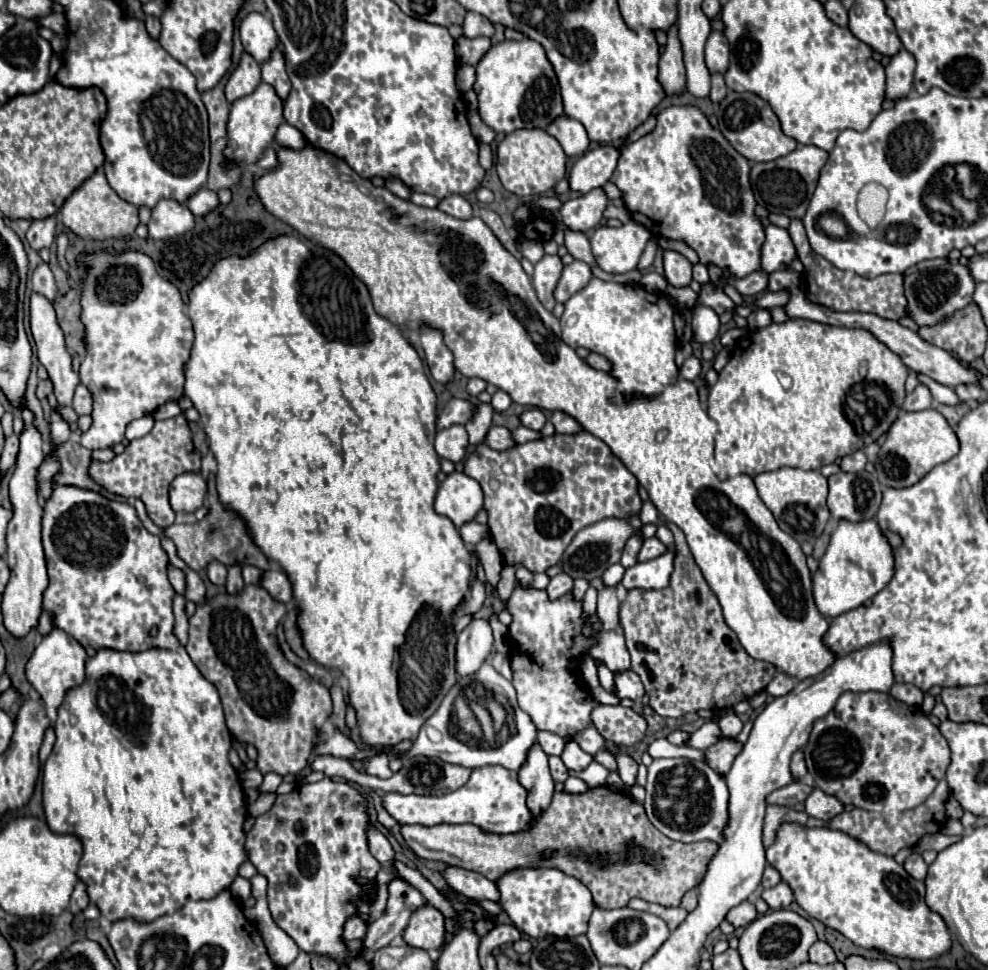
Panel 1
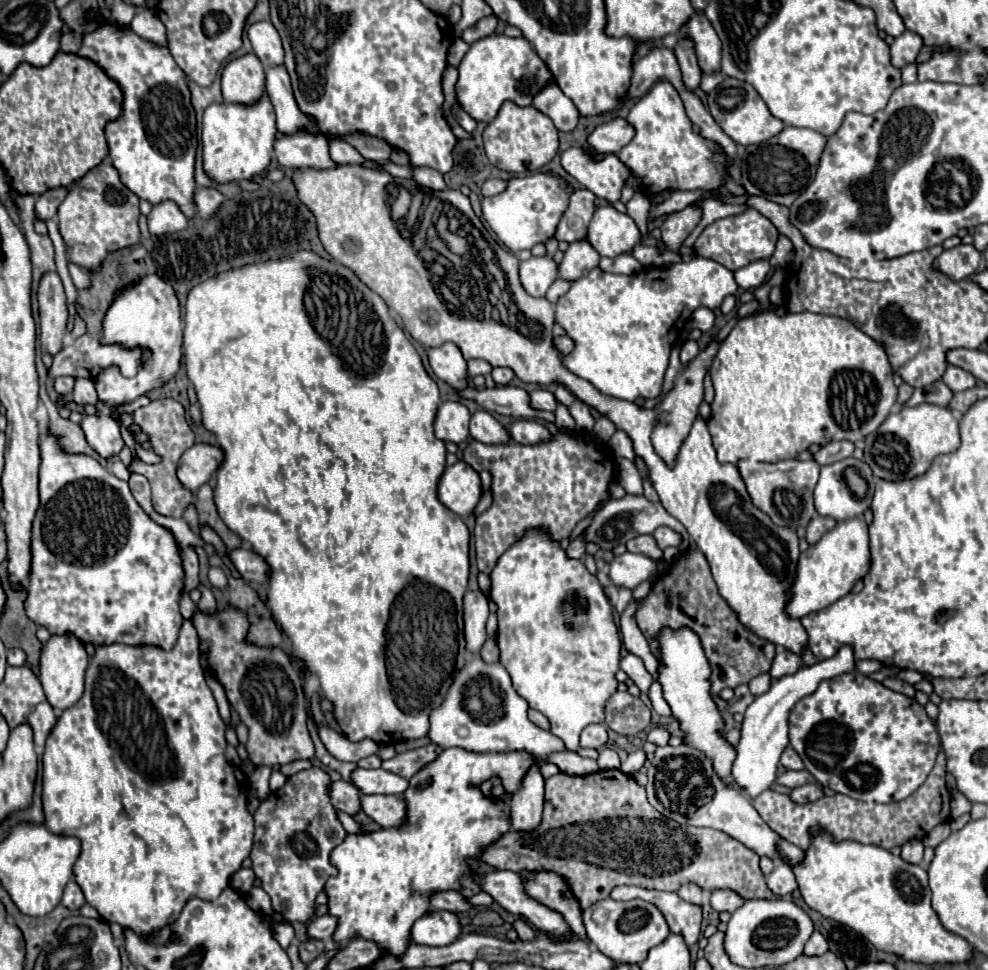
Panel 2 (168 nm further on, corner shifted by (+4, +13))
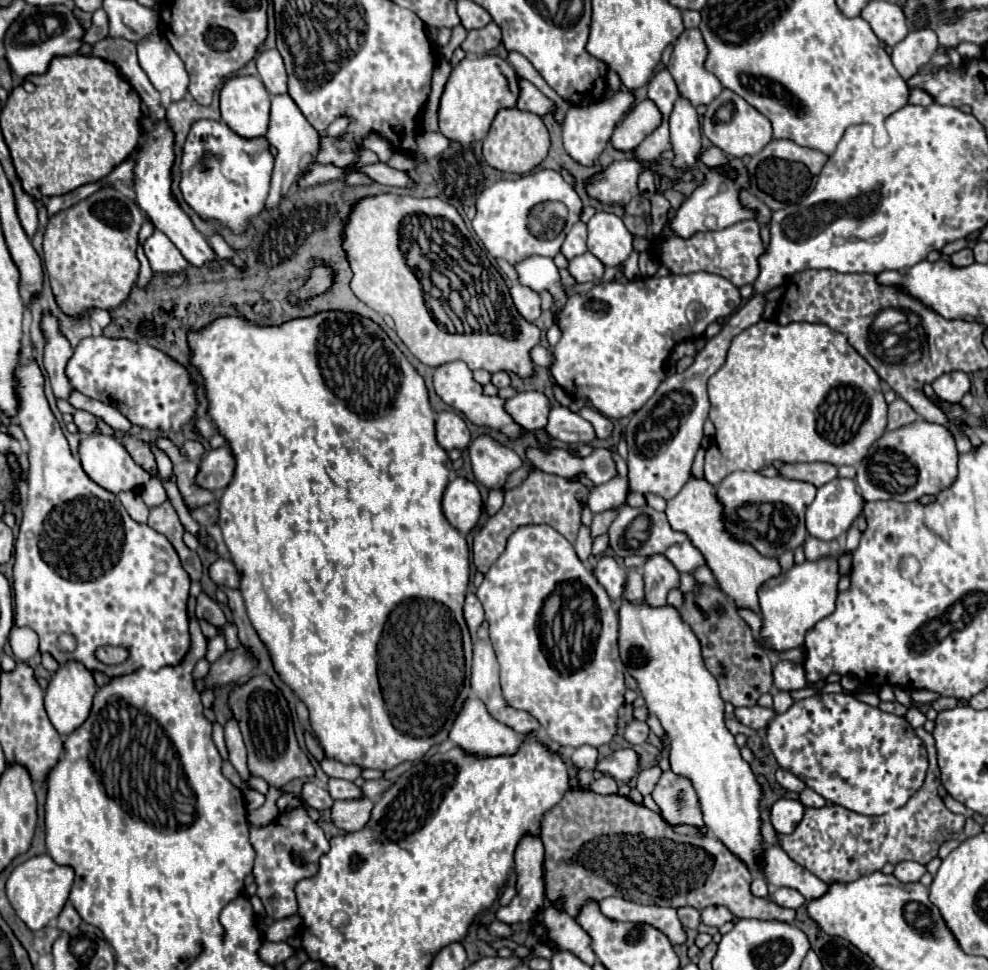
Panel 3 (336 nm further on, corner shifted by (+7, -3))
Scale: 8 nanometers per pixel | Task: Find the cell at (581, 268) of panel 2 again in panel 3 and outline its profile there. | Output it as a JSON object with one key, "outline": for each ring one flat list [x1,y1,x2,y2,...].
{"outline":[[585,252,569,260,569,274,575,278,577,284,599,282,603,278,603,272,605,272,605,266,591,252]]}

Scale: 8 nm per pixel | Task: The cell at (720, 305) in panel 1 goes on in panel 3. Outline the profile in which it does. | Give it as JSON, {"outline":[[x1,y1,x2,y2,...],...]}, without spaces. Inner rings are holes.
{"outline":[[695,272,687,276,663,276,663,278,639,278,627,284,597,282,583,294,573,294,565,302,565,308,557,312,555,320,561,328,561,340,553,348,555,364,551,376,555,382,575,400,589,400,607,418,625,418,645,406,665,380,665,362,671,350,683,342,699,338,705,328,729,314,741,304,739,290,725,278,709,272],[687,308,695,308,695,322,687,318]]}

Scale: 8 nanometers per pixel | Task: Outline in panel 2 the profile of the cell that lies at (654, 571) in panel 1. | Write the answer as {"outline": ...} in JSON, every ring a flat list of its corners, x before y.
{"outline":[[624,552,620,556,614,556,608,566,610,566,608,576,612,578,612,582,616,586,624,586,630,590,658,572,658,562,648,560,648,556,640,556,634,552]]}

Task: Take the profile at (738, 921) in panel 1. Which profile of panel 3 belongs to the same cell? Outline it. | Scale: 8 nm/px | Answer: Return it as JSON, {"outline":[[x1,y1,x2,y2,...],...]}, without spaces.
{"outline":[[709,906,701,912,701,920,707,924,707,926,723,926,725,922,731,922,733,920,733,914,725,908,725,906]]}

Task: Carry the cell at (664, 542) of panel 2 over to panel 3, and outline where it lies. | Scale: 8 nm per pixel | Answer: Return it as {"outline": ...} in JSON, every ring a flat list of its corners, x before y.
{"outline":[[685,540,683,544,669,546,669,548,665,550,665,558,667,558,679,572,691,572,693,568,705,564,703,554,701,554,689,540]]}

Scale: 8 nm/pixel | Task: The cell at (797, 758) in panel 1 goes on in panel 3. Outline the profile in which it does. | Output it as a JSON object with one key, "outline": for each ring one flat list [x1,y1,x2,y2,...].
{"outline":[[783,768,777,770,777,782,779,782,785,790,791,790,791,792,801,792,801,790,805,788,805,784,803,784,795,774,791,774,789,770,783,770]]}

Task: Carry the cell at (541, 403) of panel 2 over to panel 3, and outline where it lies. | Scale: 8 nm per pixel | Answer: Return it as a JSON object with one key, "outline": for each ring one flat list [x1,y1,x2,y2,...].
{"outline":[[551,406,549,424,545,430,553,438,563,440,567,444,589,444,591,440,595,440,593,426,579,414,573,414,569,408,563,406]]}

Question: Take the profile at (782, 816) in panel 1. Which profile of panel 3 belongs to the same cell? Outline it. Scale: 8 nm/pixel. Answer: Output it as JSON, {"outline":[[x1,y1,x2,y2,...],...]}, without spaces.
{"outline":[[917,728,915,732,929,752,929,770,921,790,917,790,903,808,883,816,861,816,835,804,827,804,823,808,807,808,803,820,791,834,777,834,777,844,789,854,791,860,813,872,825,884,835,880,847,882,881,870,887,862,899,864,903,860,915,860,919,864,927,864,933,856,937,856,943,842,959,838,965,826,965,816,949,812,937,794,941,780,935,740,925,728]]}

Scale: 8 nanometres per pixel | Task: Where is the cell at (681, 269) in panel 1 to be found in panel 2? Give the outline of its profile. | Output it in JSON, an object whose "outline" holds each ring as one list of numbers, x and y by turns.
{"outline":[[690,204,684,210,672,212,666,216,662,224,662,240,670,250,678,250,684,242,684,238,698,226,702,218,702,206,700,204]]}

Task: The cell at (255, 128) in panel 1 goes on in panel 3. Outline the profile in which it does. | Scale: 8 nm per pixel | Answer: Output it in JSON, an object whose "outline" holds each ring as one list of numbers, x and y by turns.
{"outline":[[199,120,191,126,183,148,181,192,185,202,201,218,213,218,229,226,233,232,243,232,265,206,271,170,273,154,269,152,269,140,265,136,243,138,225,122]]}

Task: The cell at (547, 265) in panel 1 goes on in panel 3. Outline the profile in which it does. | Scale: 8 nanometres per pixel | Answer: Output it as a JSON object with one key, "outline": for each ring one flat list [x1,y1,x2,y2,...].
{"outline":[[513,284,511,296,513,296,513,302,515,302,515,306,523,318,527,318,529,322,535,322,541,316,539,292,533,292,531,288,525,288,523,284]]}

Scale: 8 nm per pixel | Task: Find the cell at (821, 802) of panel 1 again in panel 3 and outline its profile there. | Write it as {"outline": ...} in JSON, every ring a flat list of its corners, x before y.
{"outline":[[777,800,771,808,773,828,781,834,791,834,803,818,803,804,799,800]]}

